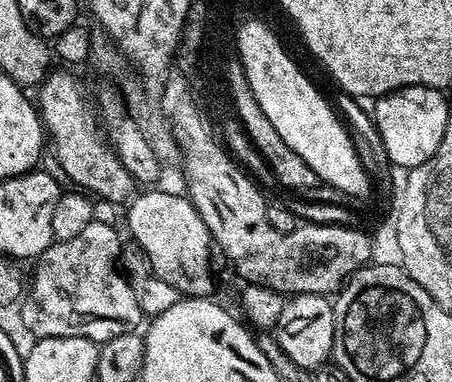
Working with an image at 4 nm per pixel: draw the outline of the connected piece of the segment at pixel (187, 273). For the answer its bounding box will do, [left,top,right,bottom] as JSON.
[126,191,215,298]

